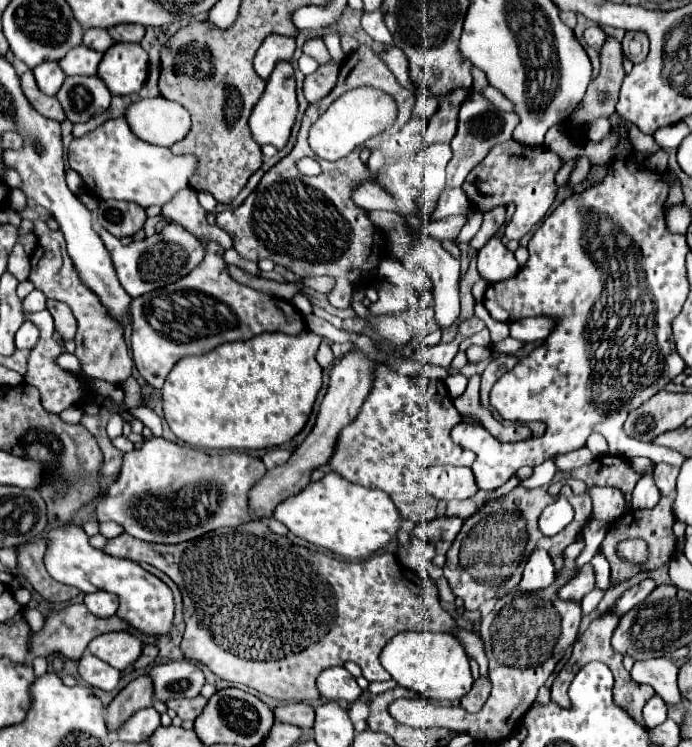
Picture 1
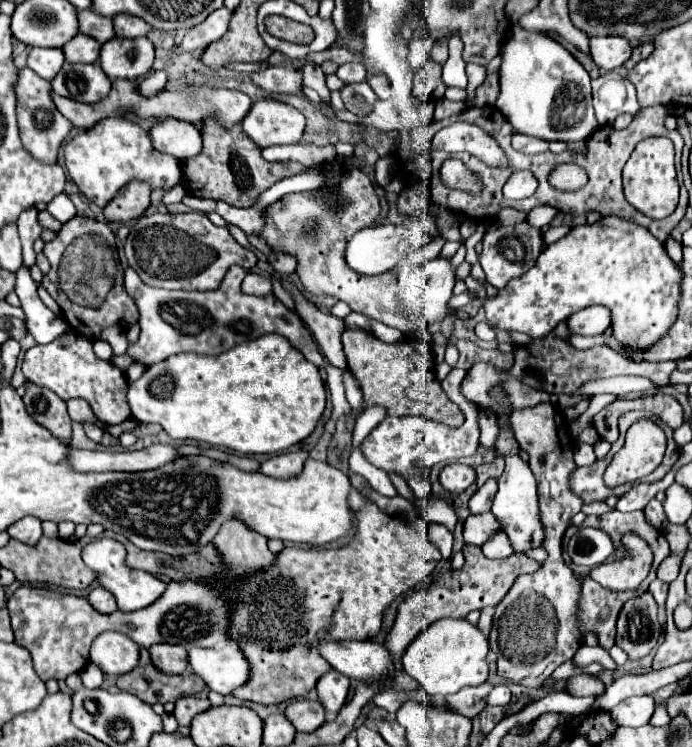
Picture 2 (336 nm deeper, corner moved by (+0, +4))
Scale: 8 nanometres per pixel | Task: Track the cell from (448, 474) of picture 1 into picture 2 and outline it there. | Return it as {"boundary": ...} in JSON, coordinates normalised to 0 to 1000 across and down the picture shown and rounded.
{"boundary":[[[652,620],[652,622],[640,625],[634,644],[643,657],[660,663],[686,647],[686,628],[678,622],[669,622],[669,620]]]}

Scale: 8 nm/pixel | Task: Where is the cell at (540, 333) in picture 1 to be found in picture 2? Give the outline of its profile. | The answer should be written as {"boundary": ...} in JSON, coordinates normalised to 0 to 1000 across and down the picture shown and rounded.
{"boundary":[[[845,411],[828,419],[819,430],[825,446],[834,448],[868,448],[880,438],[880,414],[874,411]]]}

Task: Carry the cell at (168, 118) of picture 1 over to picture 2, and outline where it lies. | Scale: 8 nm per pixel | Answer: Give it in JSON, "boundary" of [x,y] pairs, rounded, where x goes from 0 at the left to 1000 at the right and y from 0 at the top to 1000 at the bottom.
{"boundary":[[[227,159],[215,175],[218,191],[227,202],[250,207],[264,216],[290,202],[290,181],[279,165],[262,159]]]}

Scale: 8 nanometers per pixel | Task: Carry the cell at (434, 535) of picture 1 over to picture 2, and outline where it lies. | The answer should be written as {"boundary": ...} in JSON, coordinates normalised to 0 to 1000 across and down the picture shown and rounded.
{"boundary":[[[692,687],[678,689],[669,700],[669,722],[678,730],[698,730],[715,711],[721,711],[721,703],[712,692],[712,687]]]}

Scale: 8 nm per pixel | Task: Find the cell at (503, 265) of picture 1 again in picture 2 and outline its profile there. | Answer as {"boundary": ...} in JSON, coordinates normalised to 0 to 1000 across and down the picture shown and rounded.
{"boundary":[[[750,299],[744,304],[712,304],[698,320],[698,339],[692,341],[692,352],[701,363],[704,379],[715,387],[727,387],[738,371],[750,371],[770,357],[779,339],[785,333],[782,309],[764,304],[762,299]]]}

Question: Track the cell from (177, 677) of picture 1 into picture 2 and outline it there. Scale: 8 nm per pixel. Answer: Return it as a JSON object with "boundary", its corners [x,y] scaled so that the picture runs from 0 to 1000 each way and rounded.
{"boundary":[[[337,861],[316,869],[276,866],[270,882],[279,901],[288,904],[302,922],[319,930],[331,930],[342,917],[351,917],[360,904],[360,890]]]}

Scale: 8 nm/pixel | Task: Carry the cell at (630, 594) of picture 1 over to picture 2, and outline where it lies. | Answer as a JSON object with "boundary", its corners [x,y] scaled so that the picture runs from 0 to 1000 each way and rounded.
{"boundary":[[[947,775],[941,783],[938,783],[938,794],[944,797],[944,802],[949,805],[949,810],[958,815],[961,813],[961,802],[964,802],[964,780],[958,780],[958,778],[952,778],[952,775]]]}

